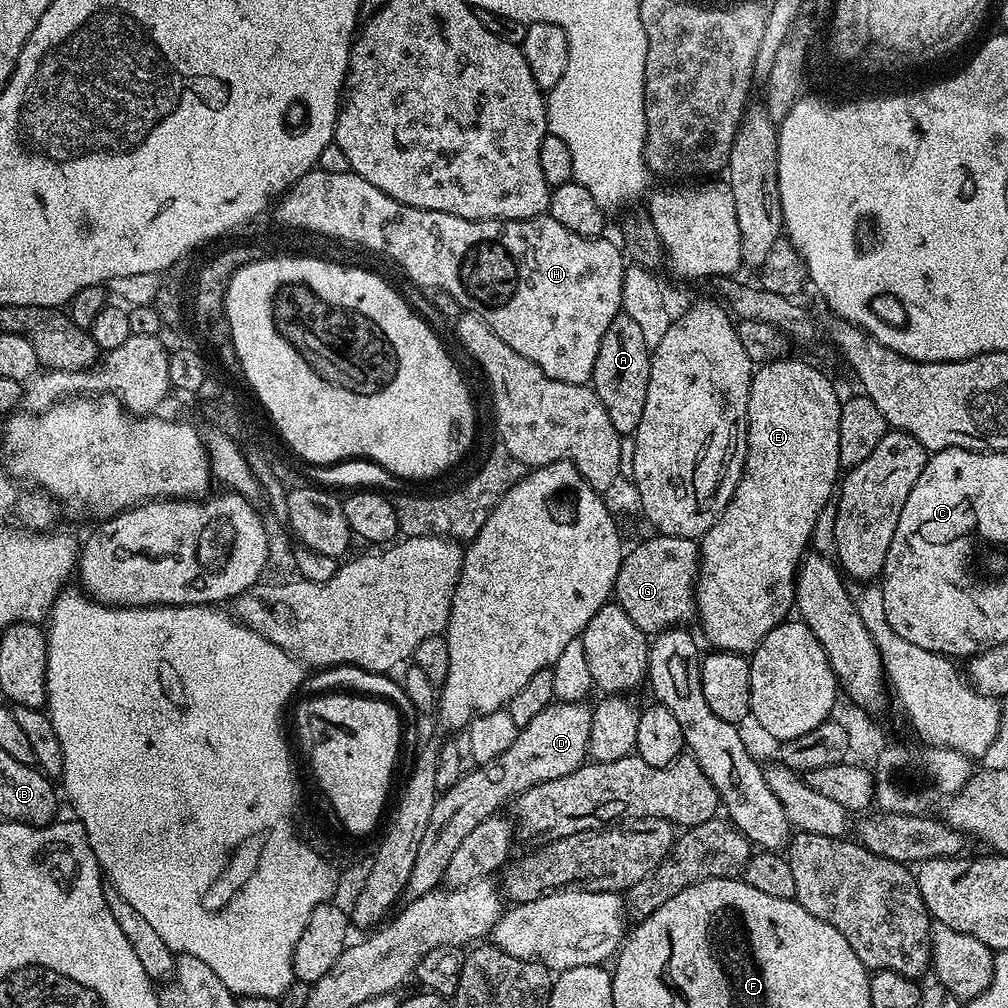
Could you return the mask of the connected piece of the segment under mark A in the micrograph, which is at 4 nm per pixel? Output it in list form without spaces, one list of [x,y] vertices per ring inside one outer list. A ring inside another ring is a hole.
[[[621,314],[610,322],[610,330],[602,334],[602,346],[598,346],[598,358],[594,358],[594,370],[590,387],[598,394],[614,430],[628,438],[635,433],[638,422],[642,422],[642,409],[646,406],[646,386],[650,382],[652,353],[646,346],[641,327],[628,315]]]

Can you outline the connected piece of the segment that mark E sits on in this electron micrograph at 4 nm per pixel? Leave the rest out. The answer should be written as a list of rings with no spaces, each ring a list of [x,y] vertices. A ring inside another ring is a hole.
[[[773,358],[761,363],[752,373],[750,398],[748,399],[748,443],[743,453],[744,471],[740,473],[740,481],[724,508],[724,513],[710,526],[708,533],[699,541],[700,573],[696,575],[696,616],[700,620],[700,628],[706,639],[712,643],[713,649],[722,652],[738,652],[751,654],[756,647],[774,630],[776,624],[783,624],[789,619],[796,603],[796,573],[800,570],[800,562],[804,559],[812,543],[812,531],[822,508],[833,499],[834,489],[842,476],[840,467],[840,451],[838,450],[838,418],[840,417],[841,397],[836,397],[836,388],[815,368],[804,360],[784,360]]]

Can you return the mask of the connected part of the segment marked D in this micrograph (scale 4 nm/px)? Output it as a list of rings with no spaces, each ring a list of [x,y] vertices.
[[[554,702],[534,717],[534,722],[517,731],[514,742],[498,762],[482,764],[465,771],[460,780],[441,791],[430,814],[426,834],[418,845],[418,858],[414,858],[414,870],[410,870],[410,882],[406,889],[409,901],[422,898],[422,894],[437,891],[441,887],[450,858],[462,843],[462,838],[479,823],[497,815],[504,803],[520,796],[530,786],[566,778],[589,759],[588,743],[592,730],[592,708],[587,703],[566,704]]]

